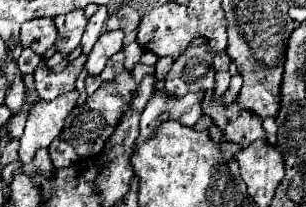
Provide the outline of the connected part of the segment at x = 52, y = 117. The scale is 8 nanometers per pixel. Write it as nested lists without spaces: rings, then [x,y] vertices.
[[[71,91],[65,95],[59,95],[53,101],[39,101],[25,123],[25,133],[21,137],[21,149],[19,159],[23,163],[29,163],[37,149],[49,147],[49,143],[61,135],[63,121],[71,113],[71,109],[77,105],[79,91]]]

